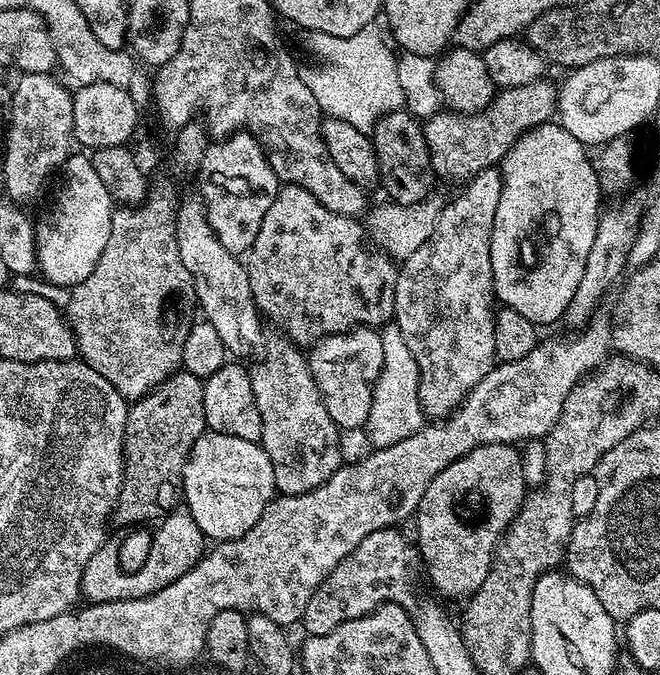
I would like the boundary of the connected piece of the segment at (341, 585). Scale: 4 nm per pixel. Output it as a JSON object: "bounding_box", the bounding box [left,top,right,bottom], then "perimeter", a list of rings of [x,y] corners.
{"bounding_box":[302,527,422,636],"perimeter":[[[394,527],[366,534],[366,538],[362,538],[362,542],[358,542],[358,546],[354,546],[338,566],[334,566],[318,590],[314,590],[310,602],[306,602],[302,628],[308,636],[330,634],[330,630],[342,626],[342,622],[362,618],[382,604],[411,605],[416,579],[422,576],[422,564],[413,541],[409,537],[408,541],[400,531],[399,527]]]}

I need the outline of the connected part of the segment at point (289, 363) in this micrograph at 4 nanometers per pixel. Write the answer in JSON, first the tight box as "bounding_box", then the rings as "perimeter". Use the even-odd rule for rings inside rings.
{"bounding_box":[250,334,342,490],"perimeter":[[[276,334],[276,337],[269,342],[264,348],[264,357],[257,362],[256,365],[251,365],[250,375],[252,377],[252,389],[254,390],[254,402],[258,406],[258,414],[262,414],[262,438],[260,444],[264,449],[264,453],[270,458],[272,469],[274,470],[274,482],[277,489],[280,490],[307,490],[309,488],[316,488],[320,484],[325,484],[331,476],[333,476],[342,463],[340,457],[340,436],[342,436],[341,429],[336,427],[336,424],[330,418],[330,414],[324,405],[324,396],[318,390],[318,386],[314,382],[314,374],[308,365],[308,357],[302,351],[301,345],[293,344],[287,336],[283,334]]]}

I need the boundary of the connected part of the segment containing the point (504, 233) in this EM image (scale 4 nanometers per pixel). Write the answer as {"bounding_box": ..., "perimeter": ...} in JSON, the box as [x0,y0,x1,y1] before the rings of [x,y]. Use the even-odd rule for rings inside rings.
{"bounding_box":[490,122,602,326],"perimeter":[[[549,122],[526,133],[502,161],[504,190],[498,202],[498,214],[494,214],[490,242],[492,287],[495,299],[503,307],[514,309],[537,326],[552,324],[563,317],[566,306],[570,306],[570,298],[574,298],[574,290],[578,290],[578,282],[582,282],[586,254],[590,254],[590,246],[596,237],[602,211],[602,189],[597,165],[588,154],[589,149],[564,127]]]}

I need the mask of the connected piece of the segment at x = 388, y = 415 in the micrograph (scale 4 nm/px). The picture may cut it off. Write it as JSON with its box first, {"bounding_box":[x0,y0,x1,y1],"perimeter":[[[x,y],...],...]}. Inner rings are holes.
{"bounding_box":[364,322,424,448],"perimeter":[[[392,322],[382,331],[380,341],[383,350],[383,366],[379,378],[372,390],[370,414],[364,427],[365,434],[372,445],[371,447],[385,448],[392,446],[414,434],[424,424],[424,411],[418,396],[418,382],[420,371],[414,362],[414,356],[410,354],[401,330]]]}

